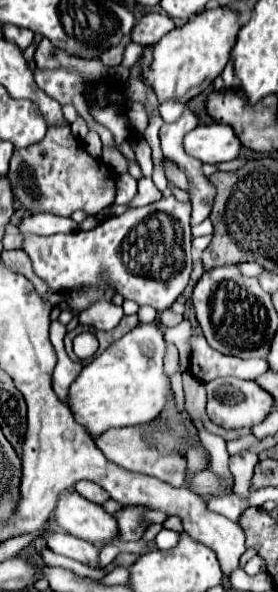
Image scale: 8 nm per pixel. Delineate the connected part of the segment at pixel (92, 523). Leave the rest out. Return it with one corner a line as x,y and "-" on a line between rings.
63,491
53,511
55,525
89,543
109,543
117,537
117,521
101,505
87,501
77,491

